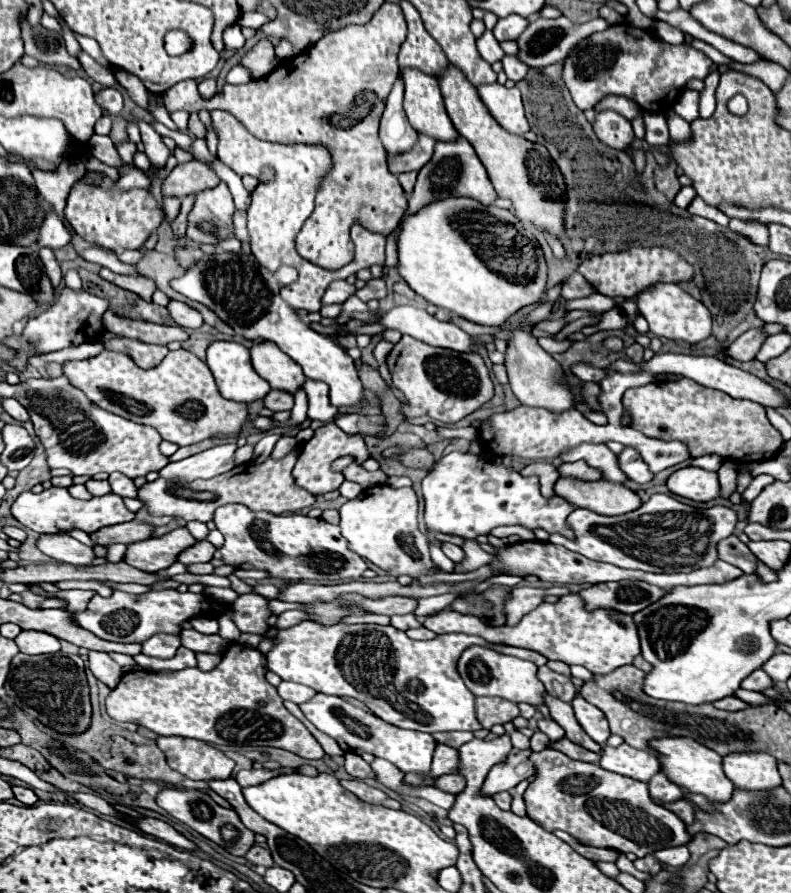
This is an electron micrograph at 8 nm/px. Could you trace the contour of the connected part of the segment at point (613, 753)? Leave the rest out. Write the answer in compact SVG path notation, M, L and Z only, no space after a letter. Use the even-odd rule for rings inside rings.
M620 744L616 748L604 746L600 766L604 770L630 776L640 782L648 782L656 772L660 772L660 764L656 756L652 756L646 750L630 748L628 744Z

